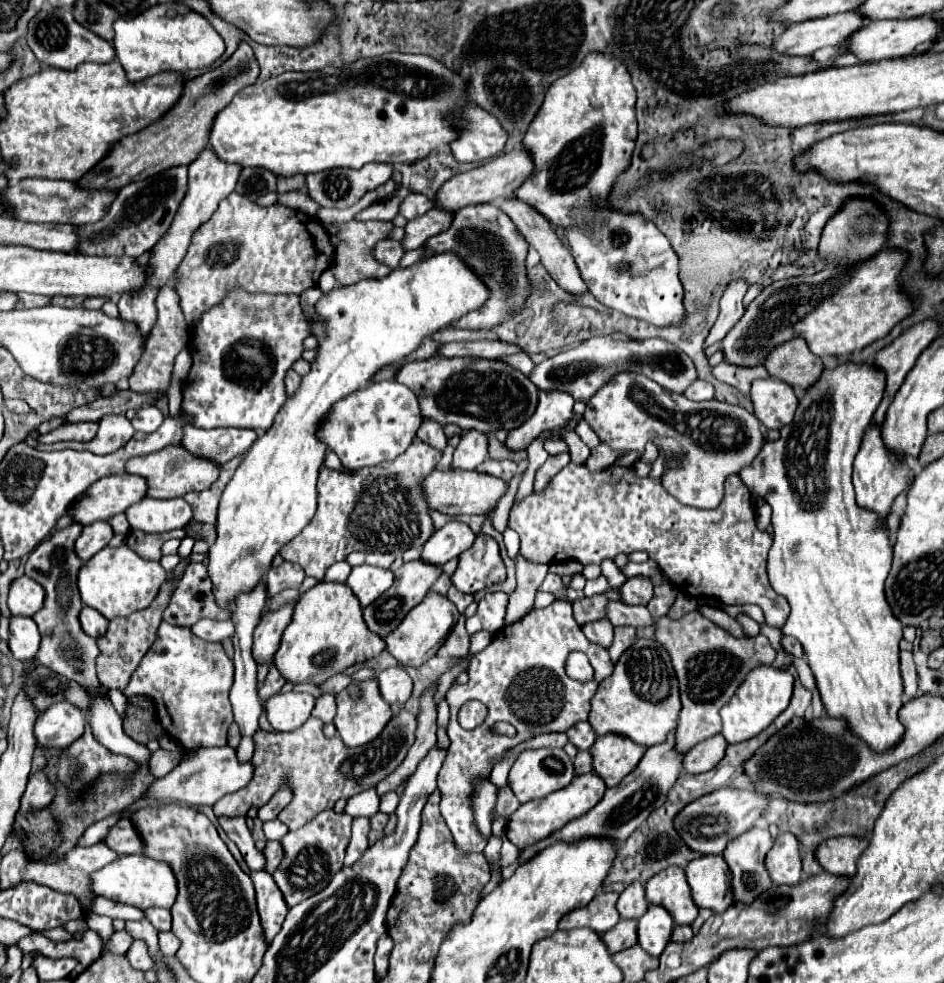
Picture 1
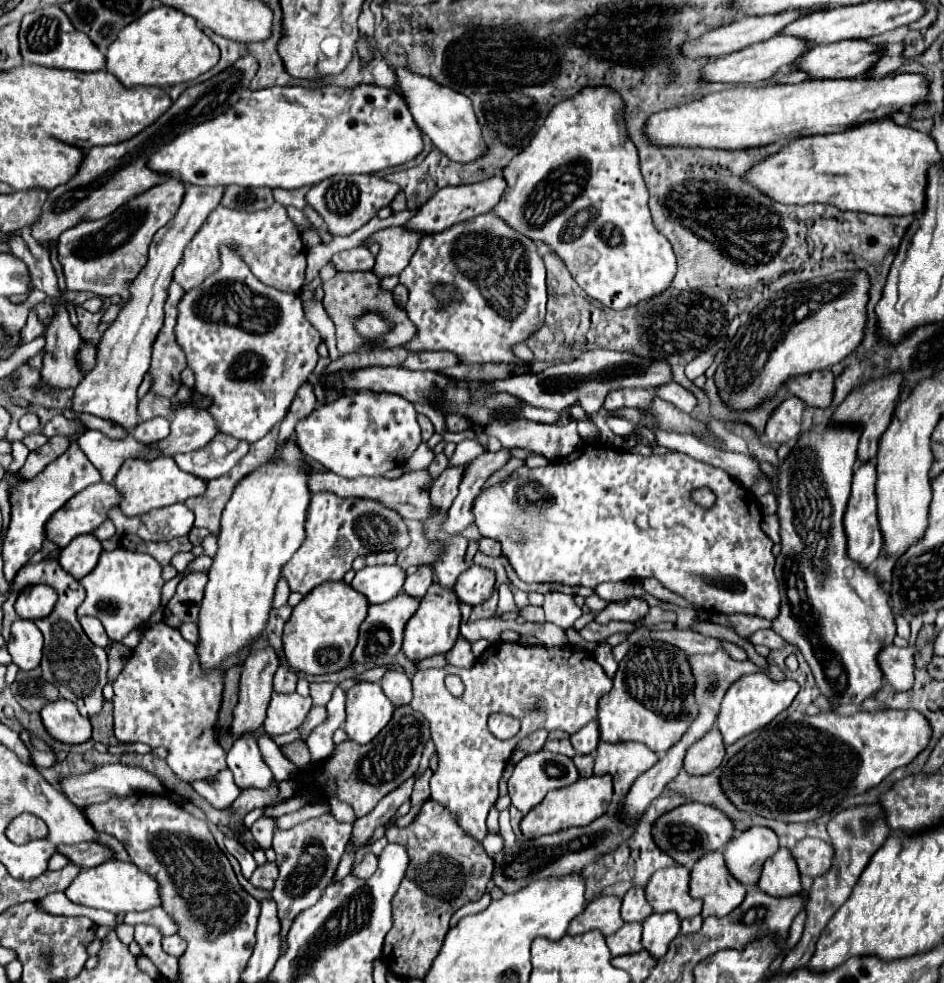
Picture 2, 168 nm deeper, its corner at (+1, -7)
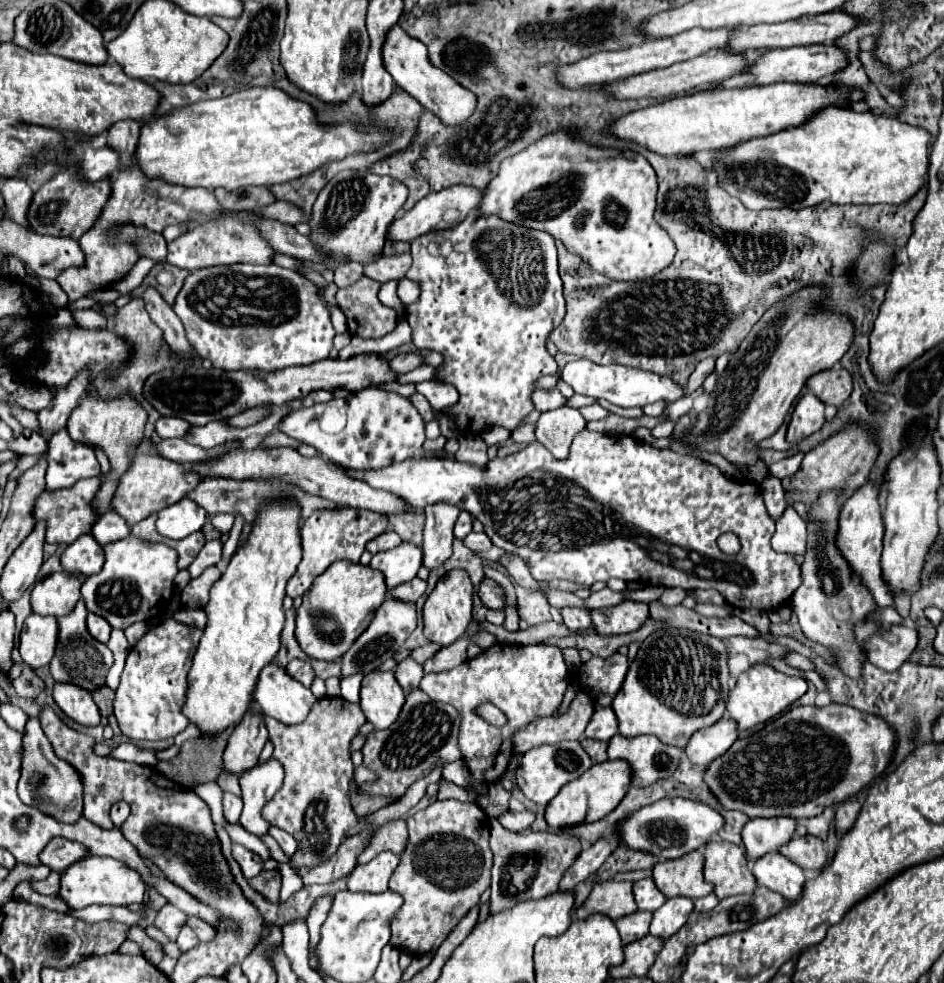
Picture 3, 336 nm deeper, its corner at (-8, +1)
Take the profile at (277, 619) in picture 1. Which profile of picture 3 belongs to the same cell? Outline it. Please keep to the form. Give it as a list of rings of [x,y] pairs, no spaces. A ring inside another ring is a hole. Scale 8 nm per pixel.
[[[249,708],[243,722],[229,736],[229,744],[223,754],[223,770],[225,774],[245,774],[243,770],[251,770],[259,754],[267,742],[267,728],[257,708]]]

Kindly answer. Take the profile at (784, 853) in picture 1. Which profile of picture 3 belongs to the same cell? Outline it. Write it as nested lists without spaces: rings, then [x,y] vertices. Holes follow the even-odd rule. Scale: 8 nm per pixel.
[[[779,852],[761,856],[753,866],[753,874],[757,878],[757,884],[781,894],[789,902],[801,896],[805,884],[803,870]]]

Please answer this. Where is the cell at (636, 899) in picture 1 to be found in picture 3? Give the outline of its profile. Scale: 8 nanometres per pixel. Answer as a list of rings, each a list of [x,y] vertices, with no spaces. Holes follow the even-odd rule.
[[[643,878],[639,882],[633,884],[633,894],[635,894],[635,902],[639,906],[639,910],[657,910],[661,908],[661,904],[665,904],[665,896],[657,890],[653,878]]]

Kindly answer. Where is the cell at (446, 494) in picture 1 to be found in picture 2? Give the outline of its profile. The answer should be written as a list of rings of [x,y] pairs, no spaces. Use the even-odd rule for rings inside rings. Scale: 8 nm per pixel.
[[[418,470],[418,472],[408,472],[408,474],[402,474],[400,478],[394,478],[394,480],[388,480],[384,476],[360,476],[360,478],[354,478],[354,480],[348,480],[348,478],[340,478],[338,474],[332,474],[332,472],[312,472],[310,474],[310,490],[312,492],[318,492],[318,490],[330,490],[334,492],[336,496],[342,496],[342,498],[374,498],[374,500],[380,500],[382,504],[386,504],[388,508],[394,508],[400,516],[404,516],[406,520],[424,520],[428,516],[432,516],[432,504],[428,502],[428,490],[424,490],[424,486],[430,488],[432,484],[432,476],[428,474],[428,470]]]

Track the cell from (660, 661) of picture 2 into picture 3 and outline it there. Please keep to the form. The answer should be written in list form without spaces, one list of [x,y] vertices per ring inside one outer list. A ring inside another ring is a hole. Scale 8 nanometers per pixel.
[[[665,628],[645,638],[633,664],[629,666],[627,678],[621,690],[615,694],[611,707],[619,718],[619,732],[623,736],[653,734],[669,746],[685,748],[689,738],[707,726],[713,726],[725,716],[725,702],[729,698],[729,668],[727,650],[723,640],[709,634],[697,634],[691,630]]]

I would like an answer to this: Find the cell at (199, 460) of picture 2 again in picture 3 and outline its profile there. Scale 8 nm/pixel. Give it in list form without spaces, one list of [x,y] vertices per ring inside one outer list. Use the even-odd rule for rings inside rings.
[[[151,432],[151,442],[155,444],[155,450],[157,450],[157,456],[161,458],[167,458],[167,460],[173,460],[173,462],[179,462],[179,464],[201,464],[205,462],[205,458],[217,458],[221,454],[225,454],[227,450],[231,448],[237,448],[241,446],[239,442],[235,444],[227,444],[227,446],[219,446],[219,448],[213,448],[213,450],[203,450],[199,446],[193,446],[185,440],[163,440],[157,436],[157,432]]]

